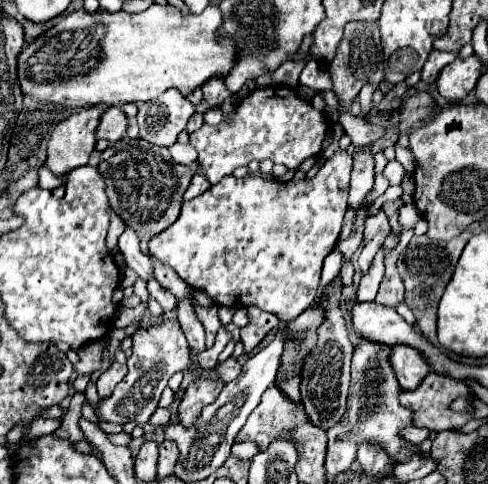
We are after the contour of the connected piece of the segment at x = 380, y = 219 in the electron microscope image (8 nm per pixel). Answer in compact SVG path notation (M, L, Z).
M381 210L377 216L369 216L365 222L365 240L363 240L363 250L359 254L359 268L361 272L369 272L371 262L379 250L379 246L383 244L383 238L387 236L389 230L389 218L387 214Z

